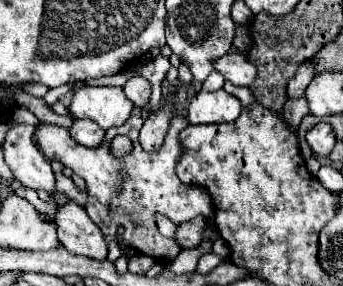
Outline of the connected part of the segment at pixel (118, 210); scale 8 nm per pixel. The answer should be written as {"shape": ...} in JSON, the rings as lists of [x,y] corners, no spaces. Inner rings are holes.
{"shape":[[[140,114],[130,116],[130,120],[126,120],[126,124],[118,126],[118,128],[110,128],[106,132],[104,142],[98,148],[84,148],[70,138],[66,128],[58,128],[58,126],[50,126],[50,124],[40,124],[34,136],[48,160],[58,160],[64,166],[72,168],[74,174],[84,178],[86,190],[88,190],[86,212],[102,228],[106,238],[120,236],[122,242],[128,244],[130,248],[134,248],[136,252],[146,254],[158,262],[166,262],[166,260],[174,260],[180,254],[180,246],[176,244],[176,240],[164,238],[158,232],[154,214],[160,212],[160,214],[168,216],[178,226],[186,220],[192,220],[194,216],[207,218],[214,211],[214,206],[206,190],[198,188],[198,186],[186,186],[176,174],[176,164],[184,154],[184,148],[182,148],[178,136],[186,126],[190,126],[188,118],[182,114],[174,116],[162,148],[158,152],[150,152],[150,154],[144,152],[138,142],[142,124],[144,124],[144,118]],[[118,134],[126,134],[134,142],[134,150],[120,160],[110,156],[110,140]]]}

